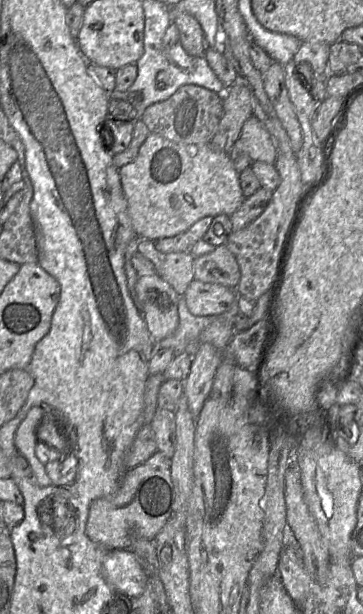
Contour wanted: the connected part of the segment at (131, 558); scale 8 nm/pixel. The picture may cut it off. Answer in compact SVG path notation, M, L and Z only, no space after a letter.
M113 549L106 556L102 570L115 591L129 597L140 596L146 587L147 575L131 549Z

